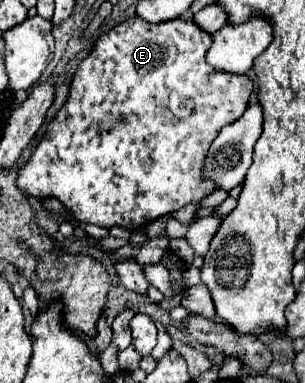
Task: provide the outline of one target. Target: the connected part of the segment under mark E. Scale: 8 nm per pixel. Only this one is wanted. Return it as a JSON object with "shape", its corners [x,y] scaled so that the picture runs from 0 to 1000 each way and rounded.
{"shape":[[[426,44],[387,65],[374,65],[367,76],[341,81],[328,91],[328,102],[315,107],[302,138],[262,164],[236,217],[230,217],[230,248],[210,269],[210,279],[190,290],[184,311],[164,316],[157,342],[144,352],[144,363],[131,368],[131,379],[118,384],[118,394],[105,399],[98,420],[66,441],[59,452],[59,488],[105,514],[184,514],[210,530],[210,540],[256,572],[275,582],[302,582],[321,593],[400,593],[420,603],[452,603],[479,587],[492,587],[505,572],[570,556],[590,540],[616,535],[616,530],[649,530],[662,514],[689,509],[702,499],[702,483],[689,473],[662,467],[662,420],[702,368],[702,358],[721,347],[721,337],[761,316],[774,316],[813,279],[813,253],[826,243],[826,211],[807,196],[787,201],[761,201],[754,191],[708,191],[675,159],[669,159],[669,138],[682,133],[682,117],[695,97],[682,97],[682,86],[643,76],[636,55],[603,55],[603,50],[564,50],[564,55],[538,55],[538,60],[485,60],[466,44]]]}

